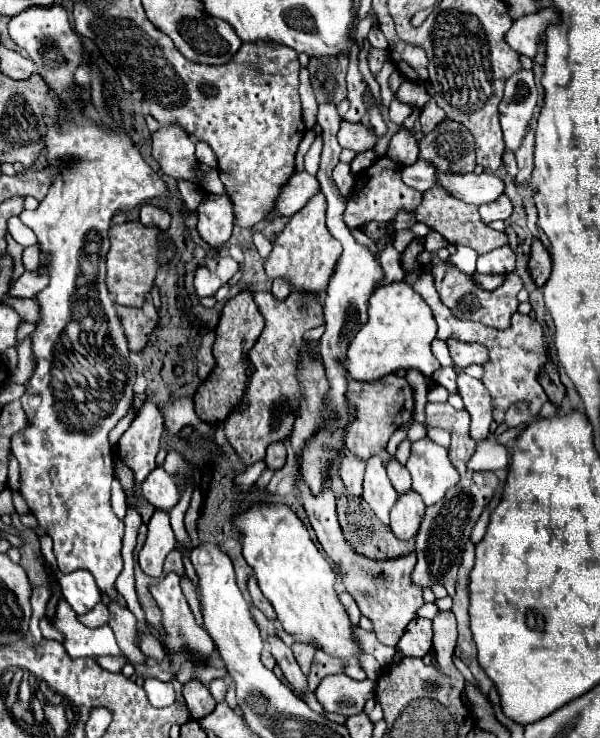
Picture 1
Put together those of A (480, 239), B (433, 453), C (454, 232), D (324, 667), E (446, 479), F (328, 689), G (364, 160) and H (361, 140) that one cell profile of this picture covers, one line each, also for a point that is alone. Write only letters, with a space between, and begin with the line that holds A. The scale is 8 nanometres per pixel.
A C
B E
D
F
G
H

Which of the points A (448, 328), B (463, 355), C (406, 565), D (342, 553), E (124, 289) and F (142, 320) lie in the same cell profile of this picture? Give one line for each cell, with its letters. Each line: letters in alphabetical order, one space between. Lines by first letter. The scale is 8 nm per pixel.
A
B
C D
E
F

